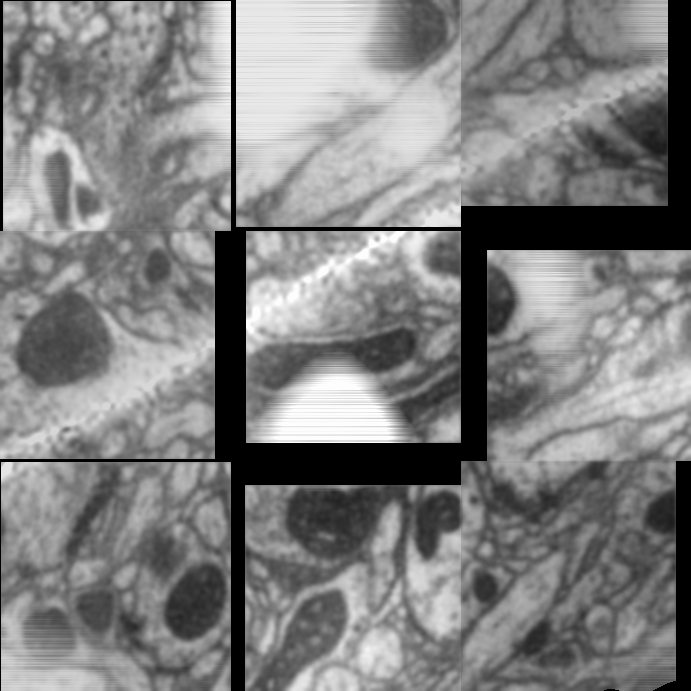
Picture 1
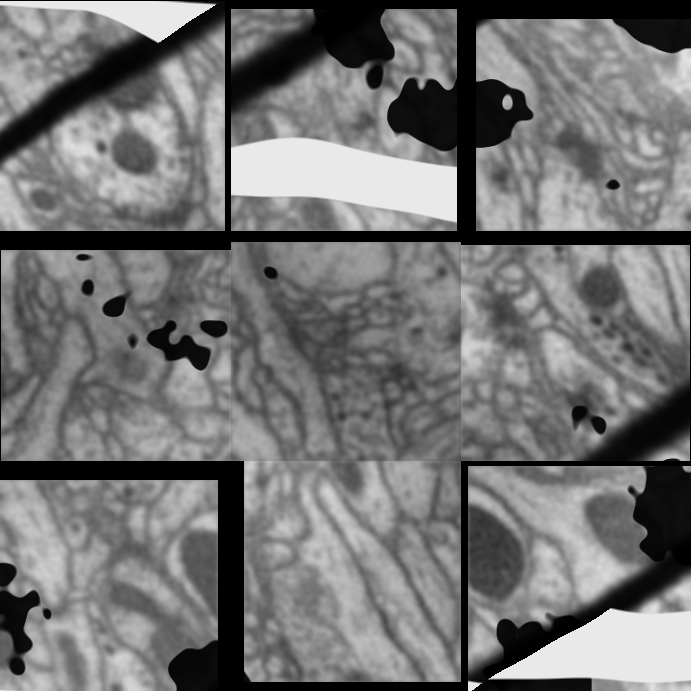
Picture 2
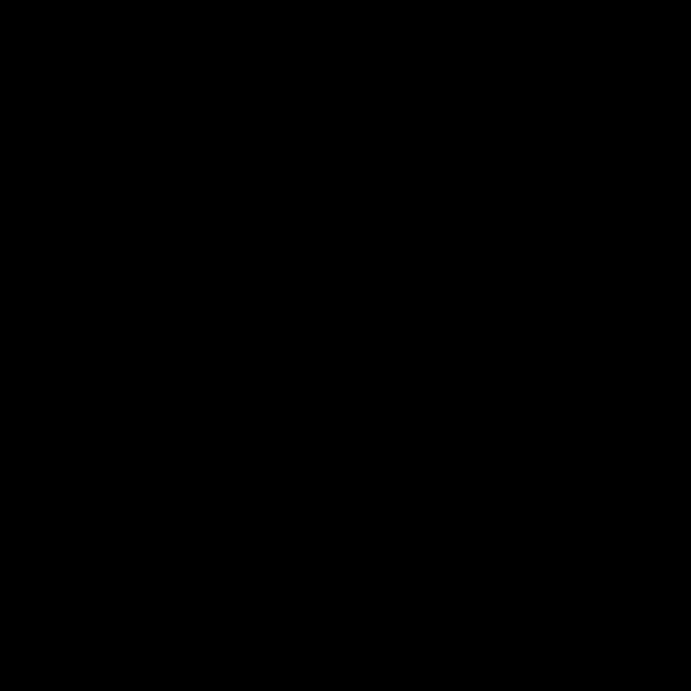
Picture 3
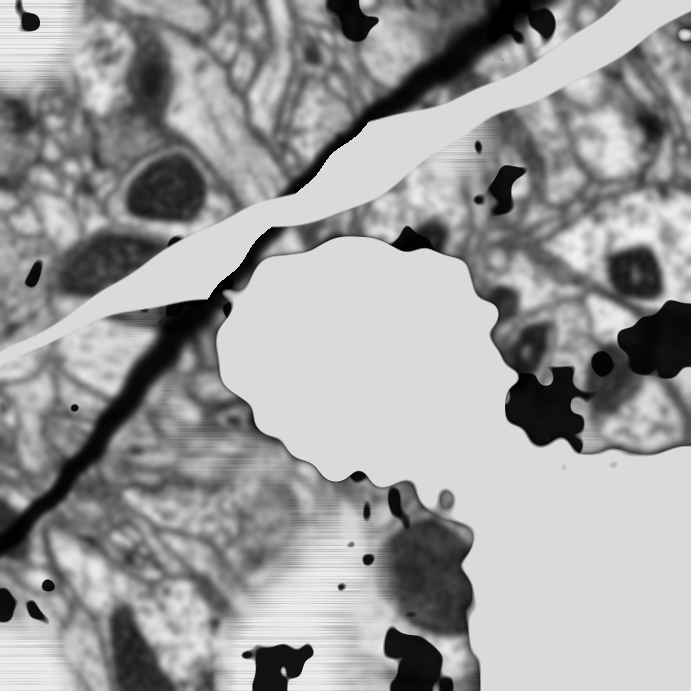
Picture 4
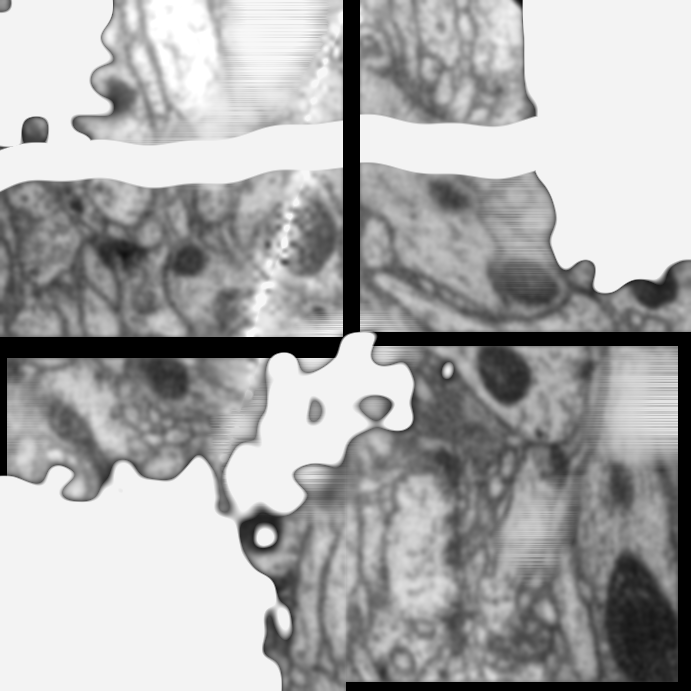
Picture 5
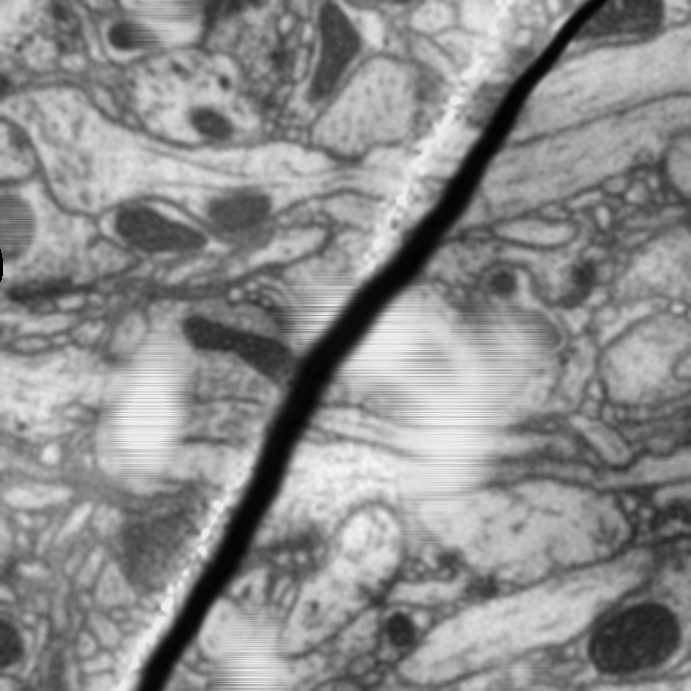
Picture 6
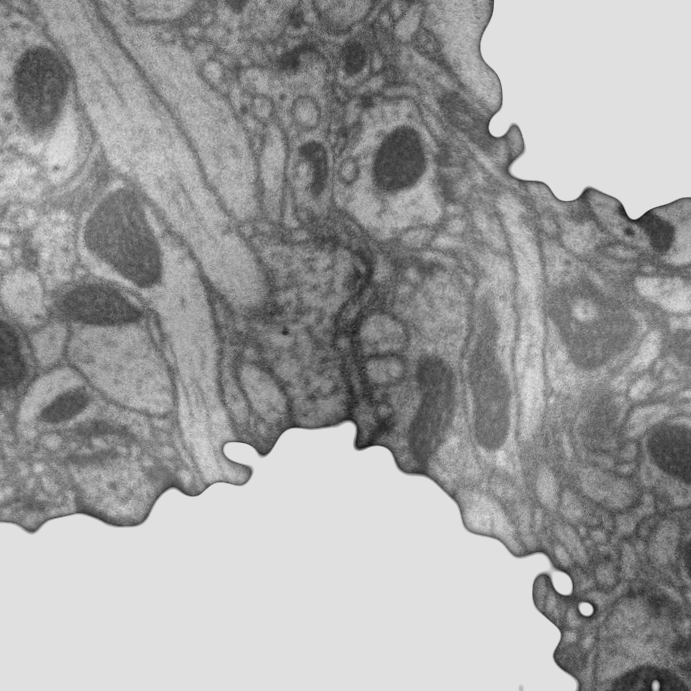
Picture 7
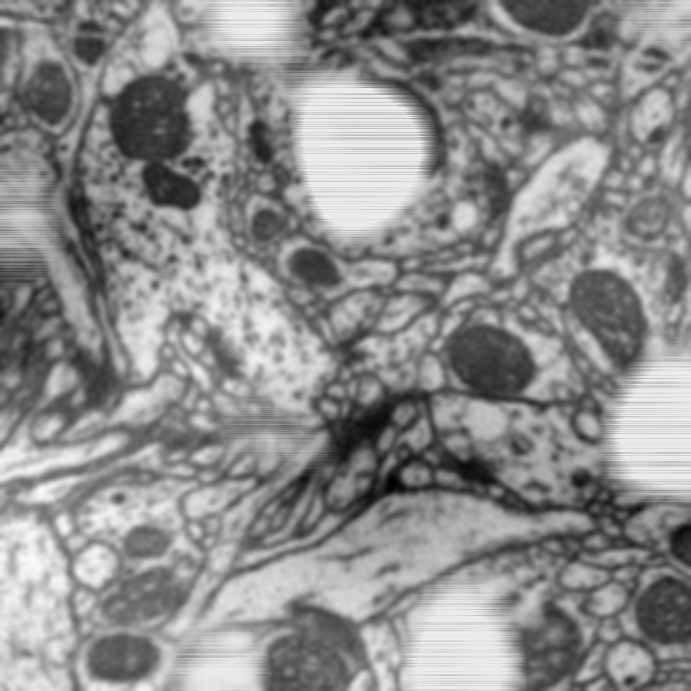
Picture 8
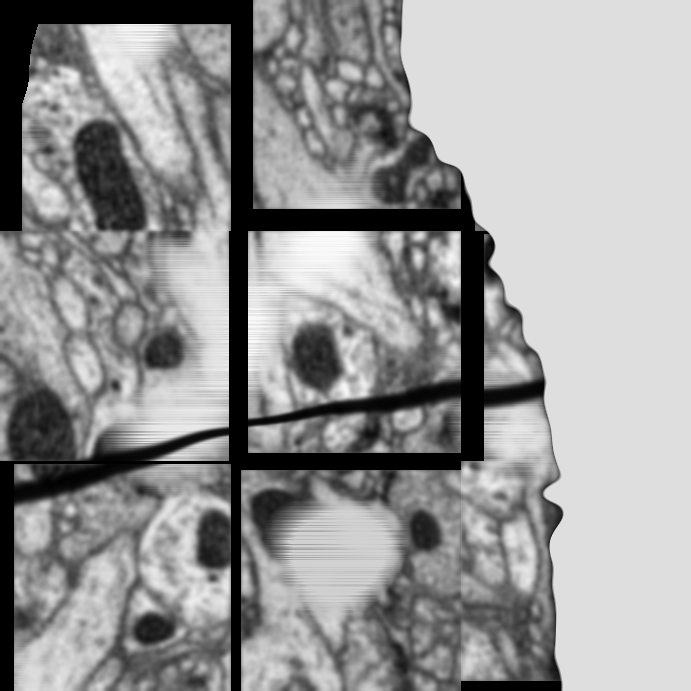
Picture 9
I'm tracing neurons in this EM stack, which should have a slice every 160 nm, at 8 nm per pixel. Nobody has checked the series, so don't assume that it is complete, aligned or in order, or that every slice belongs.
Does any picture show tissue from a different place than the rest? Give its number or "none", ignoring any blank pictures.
8

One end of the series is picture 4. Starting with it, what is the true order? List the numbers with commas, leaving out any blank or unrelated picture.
4, 1, 7, 6, 9, 5, 2

